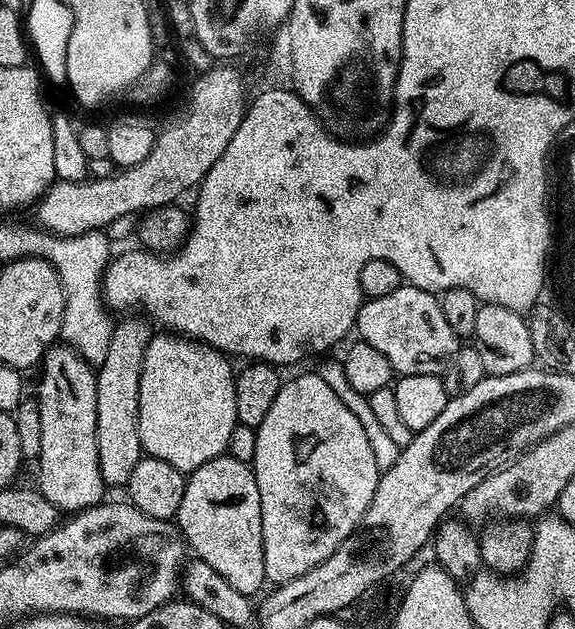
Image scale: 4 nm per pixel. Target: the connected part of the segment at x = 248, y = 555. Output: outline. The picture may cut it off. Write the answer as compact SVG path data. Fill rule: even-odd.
M221 456L206 460L206 464L191 471L174 521L191 553L193 550L199 561L210 564L226 584L249 596L259 595L265 589L262 500L258 496L256 473L249 463Z

